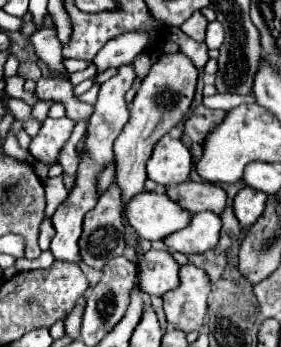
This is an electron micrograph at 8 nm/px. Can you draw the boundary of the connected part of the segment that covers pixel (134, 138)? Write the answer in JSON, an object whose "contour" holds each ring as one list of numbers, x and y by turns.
{"contour":[[182,52,162,54,152,64,148,76,142,80,142,86,132,102,130,120,126,122,126,126,122,128,120,136,114,142,116,184,122,190,122,206,126,206,128,200,132,200,136,194,144,190,146,162,152,154,152,148,166,132,170,132,178,122,186,118,188,108,192,104,196,80,198,80,198,70,192,64,192,60]]}

